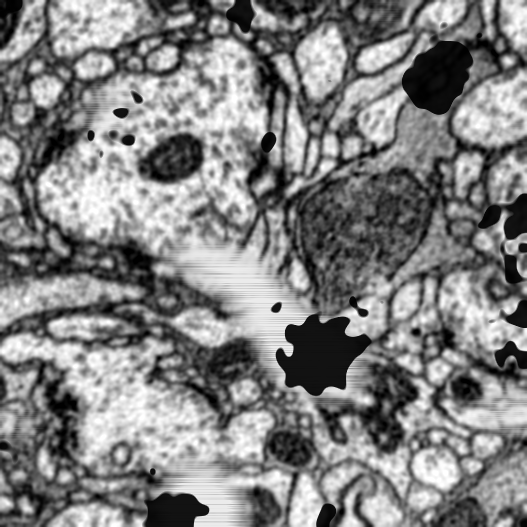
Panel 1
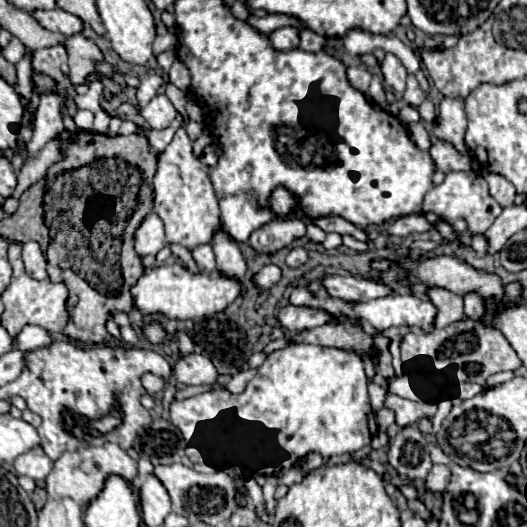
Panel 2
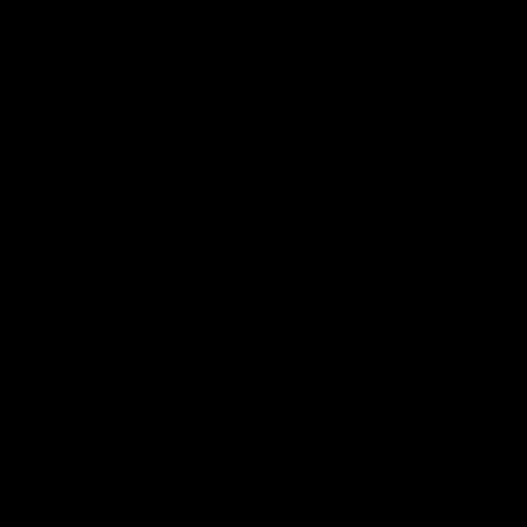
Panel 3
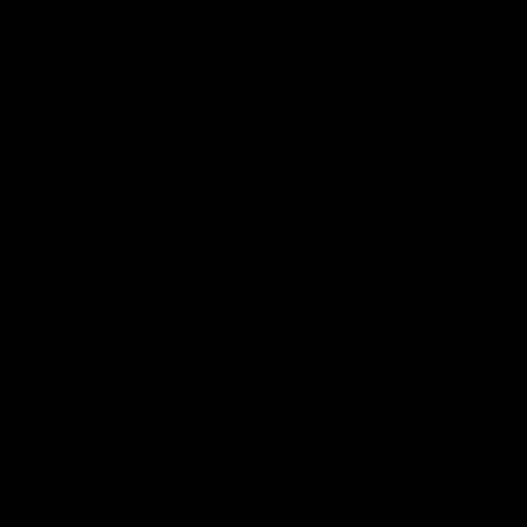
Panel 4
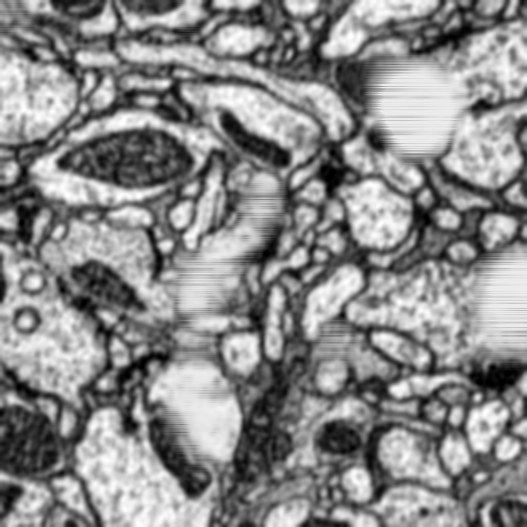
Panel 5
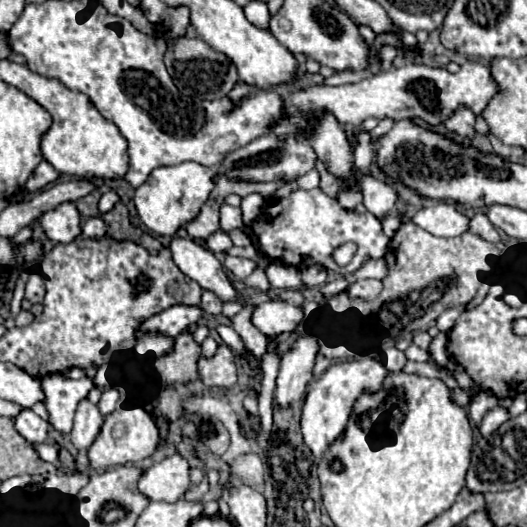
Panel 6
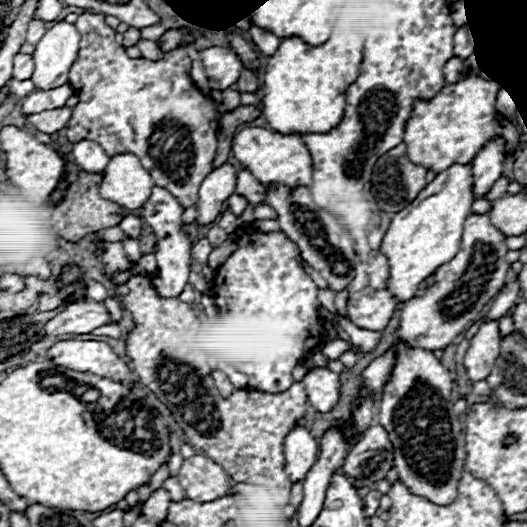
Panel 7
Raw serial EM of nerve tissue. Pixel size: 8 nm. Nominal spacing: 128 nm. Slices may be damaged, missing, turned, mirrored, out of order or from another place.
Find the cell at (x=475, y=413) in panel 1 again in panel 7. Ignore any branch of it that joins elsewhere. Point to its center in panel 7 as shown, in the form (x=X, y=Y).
(x=162, y=213)

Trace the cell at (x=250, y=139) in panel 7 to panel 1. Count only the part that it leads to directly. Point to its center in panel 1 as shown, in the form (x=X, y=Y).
(x=297, y=279)

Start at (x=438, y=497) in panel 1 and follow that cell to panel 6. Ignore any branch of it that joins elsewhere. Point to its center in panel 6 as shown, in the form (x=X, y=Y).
(x=88, y=423)

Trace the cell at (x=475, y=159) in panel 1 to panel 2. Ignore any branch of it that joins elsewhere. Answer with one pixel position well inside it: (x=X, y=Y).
(x=3, y=170)

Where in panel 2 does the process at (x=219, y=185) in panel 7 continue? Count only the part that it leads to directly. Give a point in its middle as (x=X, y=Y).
(x=193, y=370)

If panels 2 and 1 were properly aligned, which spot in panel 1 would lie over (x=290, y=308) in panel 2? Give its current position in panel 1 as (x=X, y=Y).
(x=167, y=350)

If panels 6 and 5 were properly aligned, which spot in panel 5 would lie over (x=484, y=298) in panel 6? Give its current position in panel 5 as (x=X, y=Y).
(x=65, y=293)

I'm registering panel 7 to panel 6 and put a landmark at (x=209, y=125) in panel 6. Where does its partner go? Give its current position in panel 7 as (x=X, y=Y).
(x=348, y=191)

